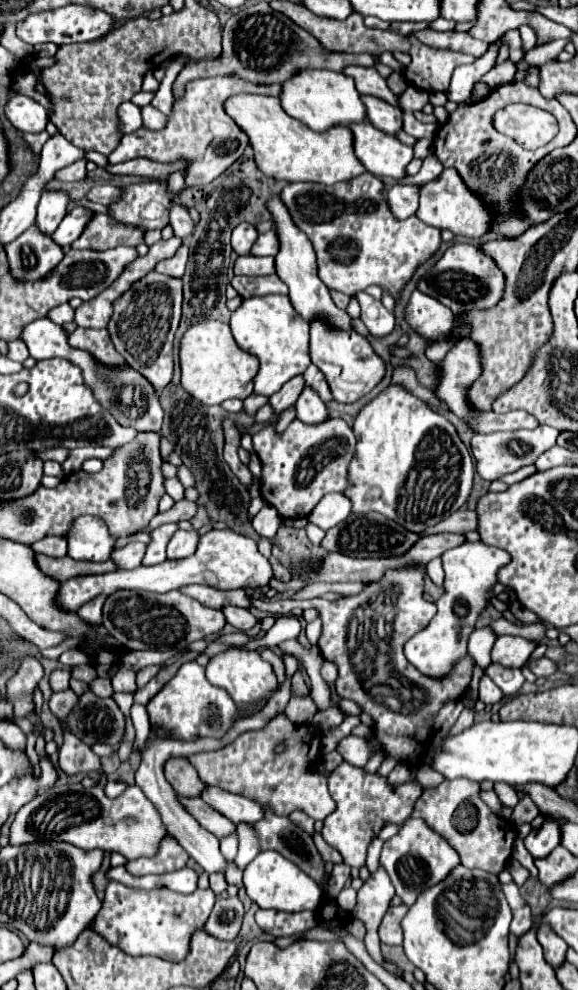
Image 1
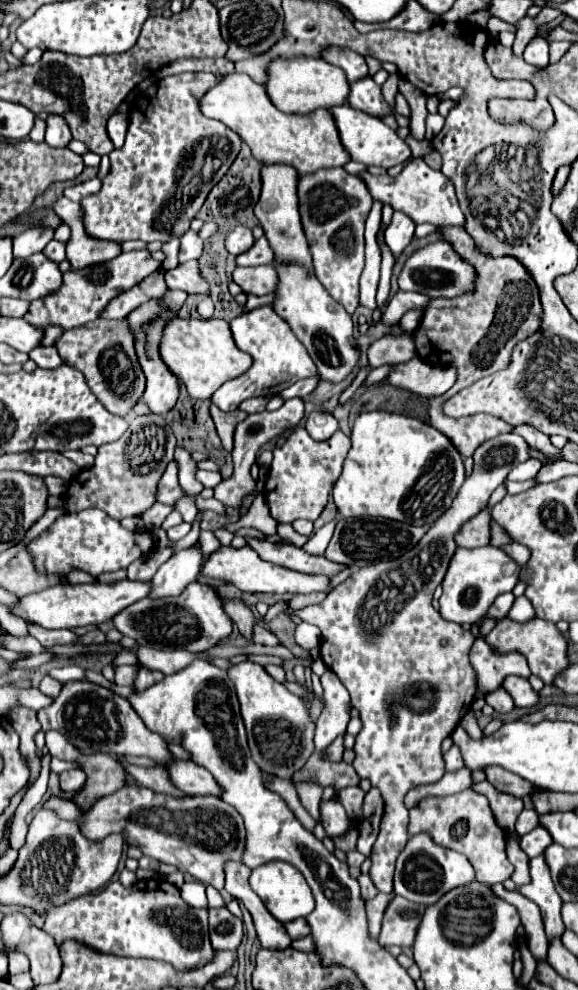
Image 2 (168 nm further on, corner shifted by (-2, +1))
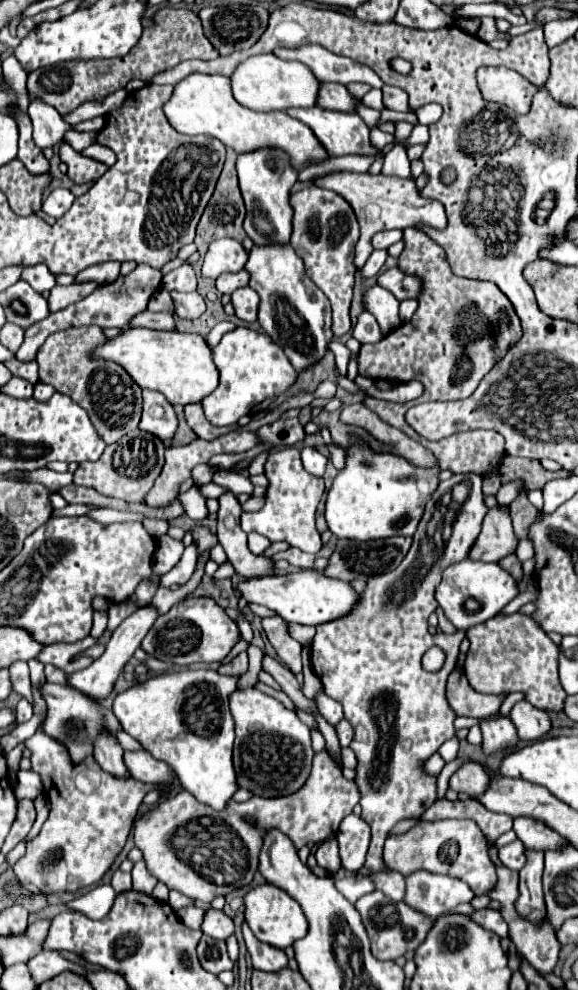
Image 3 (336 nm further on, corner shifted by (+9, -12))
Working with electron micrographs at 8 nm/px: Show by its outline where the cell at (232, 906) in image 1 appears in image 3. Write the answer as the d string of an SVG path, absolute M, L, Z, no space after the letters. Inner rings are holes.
M203 936L197 946L197 954L199 954L201 966L211 974L221 974L225 970L233 970L233 962L227 956L225 942L217 942L213 938Z

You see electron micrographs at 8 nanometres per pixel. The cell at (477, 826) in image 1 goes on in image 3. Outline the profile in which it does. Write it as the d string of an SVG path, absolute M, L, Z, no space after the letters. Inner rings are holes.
M439 820L415 824L409 832L387 838L383 846L383 858L391 870L401 872L403 876L409 876L417 870L427 870L463 880L477 896L487 894L497 882L495 866L487 854L485 836L473 820Z

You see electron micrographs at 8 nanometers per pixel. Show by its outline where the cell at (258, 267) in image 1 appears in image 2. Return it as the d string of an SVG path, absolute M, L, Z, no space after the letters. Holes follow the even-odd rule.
M256 265L256 267L236 267L234 281L242 287L244 293L264 295L276 289L278 273L274 265Z

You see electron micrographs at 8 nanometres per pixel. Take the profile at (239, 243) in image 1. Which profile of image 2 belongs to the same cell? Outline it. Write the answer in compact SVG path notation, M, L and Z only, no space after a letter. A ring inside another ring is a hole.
M236 227L228 237L226 237L226 249L232 253L232 255L240 255L244 251L248 251L254 243L254 237L252 237L252 231L248 227Z

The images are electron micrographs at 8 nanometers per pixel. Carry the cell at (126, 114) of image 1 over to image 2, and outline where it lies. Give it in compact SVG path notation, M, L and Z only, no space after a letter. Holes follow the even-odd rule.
M116 113L108 119L108 135L114 143L116 149L120 149L124 145L124 137L126 137L126 129L128 129L128 113Z

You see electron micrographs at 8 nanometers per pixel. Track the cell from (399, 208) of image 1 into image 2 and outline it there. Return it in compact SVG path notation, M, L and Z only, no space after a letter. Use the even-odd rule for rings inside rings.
M394 213L392 221L384 233L386 243L394 255L394 259L400 257L400 253L404 251L404 247L410 243L412 235L414 235L414 227L416 223L412 223L412 219L406 213Z

